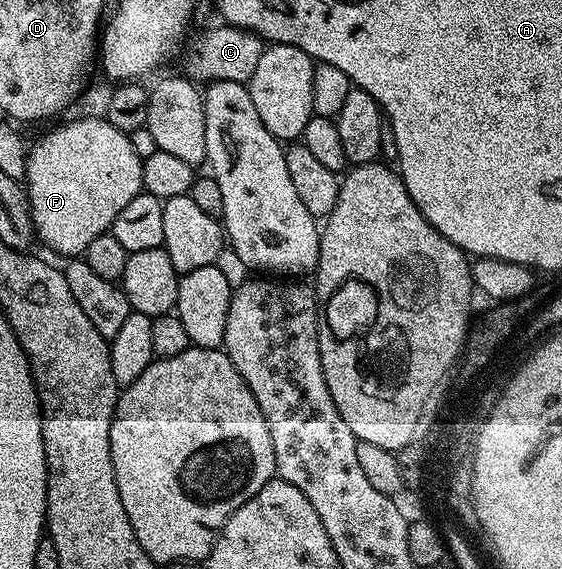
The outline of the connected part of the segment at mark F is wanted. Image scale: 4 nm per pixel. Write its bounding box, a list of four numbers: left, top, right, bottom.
[25,116,143,258]

